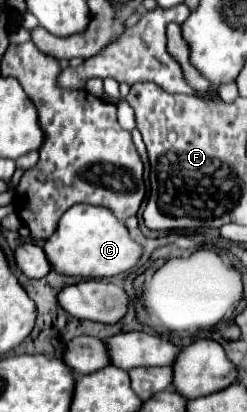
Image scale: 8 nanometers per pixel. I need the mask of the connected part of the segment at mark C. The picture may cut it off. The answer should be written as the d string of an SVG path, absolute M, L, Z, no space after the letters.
M73 205L67 209L53 235L43 243L43 251L53 271L83 279L103 279L129 273L141 257L141 247L129 237L127 227L117 221L109 209L95 205Z

